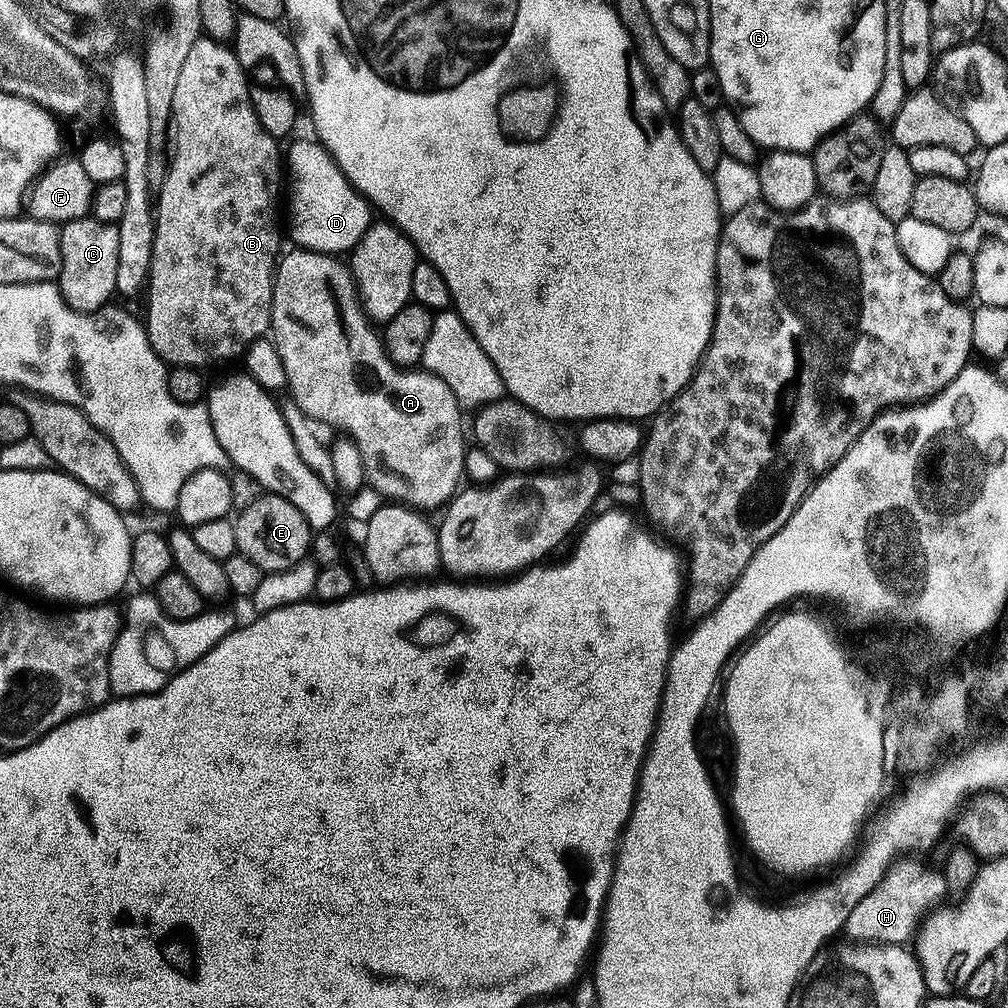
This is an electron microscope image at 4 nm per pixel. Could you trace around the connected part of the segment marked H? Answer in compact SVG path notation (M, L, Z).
M904 863L891 867L884 881L869 896L862 898L862 902L858 902L844 927L849 941L908 946L917 939L922 921L941 903L939 900L946 896L946 892L939 875L931 876L920 864Z

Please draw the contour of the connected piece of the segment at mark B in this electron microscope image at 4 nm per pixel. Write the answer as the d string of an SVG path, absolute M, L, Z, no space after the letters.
M201 38L198 42L194 42L194 50L190 50L190 55L186 57L186 66L182 66L182 75L178 78L178 91L174 94L174 114L172 115L172 126L170 129L170 159L164 174L164 182L159 185L158 188L158 203L154 208L156 237L154 238L152 268L148 275L146 287L146 297L148 296L148 320L146 319L148 341L152 349L160 355L160 359L172 368L198 368L208 370L211 364L224 364L227 360L236 359L236 361L239 361L241 357L247 353L248 348L254 346L254 342L265 339L272 330L272 303L274 302L274 290L276 289L276 270L278 261L282 256L282 251L280 252L280 176L282 180L282 148L273 136L266 134L262 122L258 122L258 114L252 105L254 92L253 89L248 89L248 76L249 73L238 62L235 51L233 51L227 43Z

